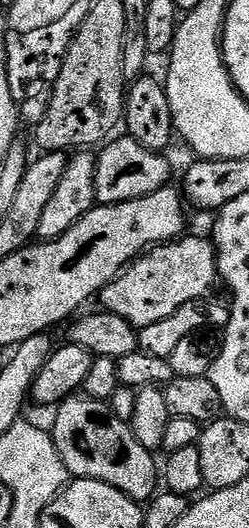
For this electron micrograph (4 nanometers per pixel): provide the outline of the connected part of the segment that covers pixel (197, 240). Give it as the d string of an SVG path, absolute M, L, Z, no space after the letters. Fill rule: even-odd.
M189 235L151 247L139 255L100 292L101 310L116 313L141 329L156 321L164 321L164 317L172 317L172 313L184 305L197 304L198 299L213 289L214 282L219 282L218 253L209 238Z

